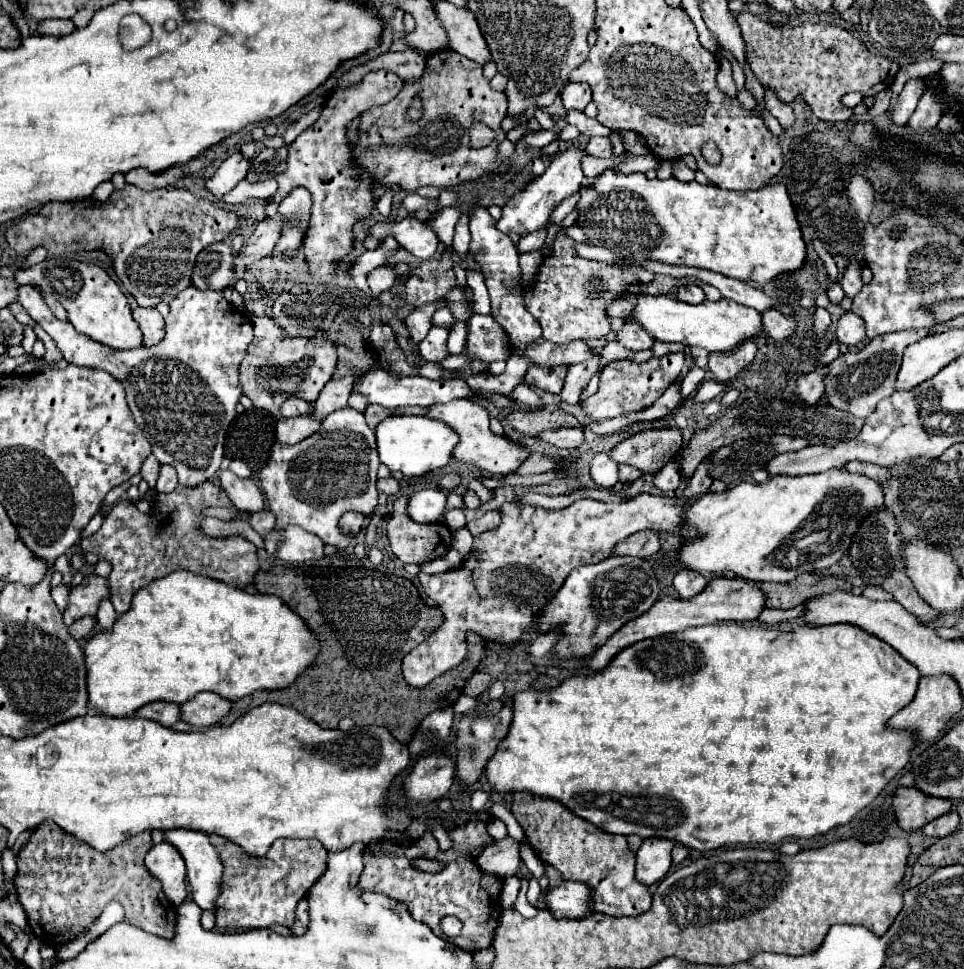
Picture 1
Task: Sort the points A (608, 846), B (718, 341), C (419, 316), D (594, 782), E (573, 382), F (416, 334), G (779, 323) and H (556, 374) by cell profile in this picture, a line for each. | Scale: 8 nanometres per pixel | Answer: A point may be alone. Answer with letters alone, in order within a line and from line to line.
A
B
C F
D
E
G
H

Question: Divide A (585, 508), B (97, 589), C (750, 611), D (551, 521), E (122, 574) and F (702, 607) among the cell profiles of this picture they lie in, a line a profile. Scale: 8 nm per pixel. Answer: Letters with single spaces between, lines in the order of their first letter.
A D
B
C F
E

